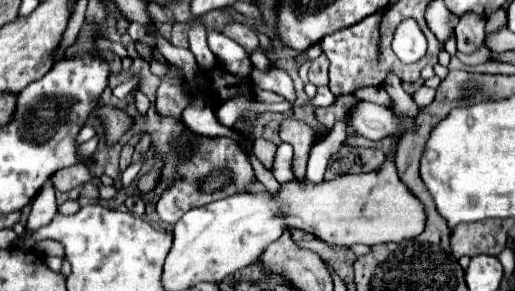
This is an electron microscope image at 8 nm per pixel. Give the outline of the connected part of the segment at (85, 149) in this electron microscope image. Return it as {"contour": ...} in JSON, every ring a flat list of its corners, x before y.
{"contour":[[94,136,87,142,84,142,77,147,77,153,79,154,80,158,87,158,90,155,92,155,95,150,97,149,97,146,100,142,100,139,98,136]]}

